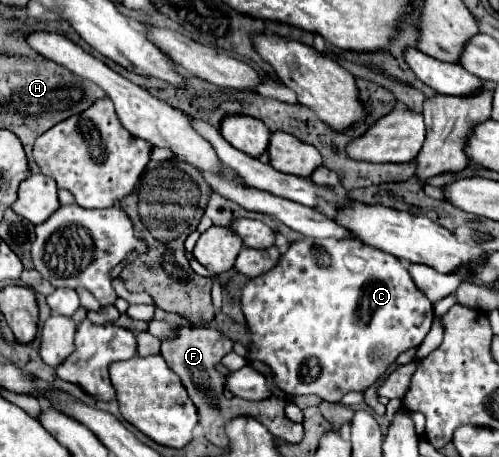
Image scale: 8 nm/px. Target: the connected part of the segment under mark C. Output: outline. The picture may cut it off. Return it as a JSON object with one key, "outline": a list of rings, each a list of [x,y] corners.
{"outline":[[[303,238],[303,240],[293,242],[291,248],[279,258],[279,264],[273,270],[257,276],[245,284],[243,294],[241,294],[241,308],[247,318],[247,324],[251,330],[251,340],[253,340],[253,346],[249,350],[249,358],[269,364],[275,374],[273,380],[275,380],[277,388],[281,388],[283,392],[287,392],[287,394],[317,394],[321,400],[327,400],[327,402],[339,402],[347,392],[353,392],[353,390],[365,392],[365,388],[369,388],[379,376],[383,376],[387,372],[389,364],[395,362],[401,352],[409,350],[411,346],[419,346],[423,342],[425,334],[431,328],[431,320],[435,316],[433,304],[417,290],[417,286],[413,284],[413,280],[405,268],[405,262],[387,254],[387,252],[369,248],[367,244],[359,242],[357,238],[341,238],[341,240],[337,240],[337,238]]]}

